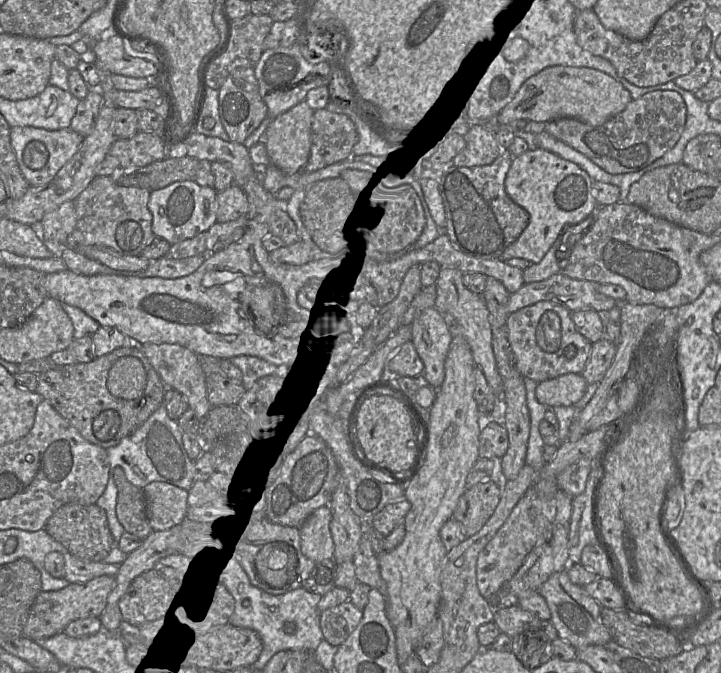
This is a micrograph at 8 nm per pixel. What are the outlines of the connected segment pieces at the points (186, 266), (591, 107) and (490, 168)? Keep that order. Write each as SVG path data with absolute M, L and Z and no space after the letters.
M200 254L184 259L172 259L168 256L150 261L148 267L137 276L178 279L196 271L205 261L208 254Z
M551 66L528 78L514 98L497 114L499 124L516 120L548 122L562 118L574 118L591 126L599 126L619 114L632 100L628 90L605 73L586 67Z
M501 149L499 156L489 165L476 166L476 167L461 167L461 166L444 166L447 167L447 170L443 173L440 183L440 194L443 200L445 214L446 214L446 226L442 230L442 233L446 233L453 244L453 246L459 251L479 259L491 259L491 260L500 260L500 256L504 250L511 245L523 232L526 226L529 223L529 214L521 206L516 204L511 200L505 191L505 178L507 172L511 166L511 162L514 156L511 155L508 149Z

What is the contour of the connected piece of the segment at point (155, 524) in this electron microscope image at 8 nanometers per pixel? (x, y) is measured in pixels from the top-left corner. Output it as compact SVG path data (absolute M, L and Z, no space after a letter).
M163 481L144 486L147 518L153 531L169 529L188 517L189 490Z

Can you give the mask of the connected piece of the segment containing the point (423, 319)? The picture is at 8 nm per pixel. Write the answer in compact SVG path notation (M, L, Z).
M435 307L423 310L410 324L411 342L424 364L423 376L437 390L445 377L445 360L452 336Z

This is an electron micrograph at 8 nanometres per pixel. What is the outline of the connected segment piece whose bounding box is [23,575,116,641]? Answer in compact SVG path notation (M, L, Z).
M102 575L83 583L69 583L60 590L41 591L29 611L23 636L36 641L63 632L67 625L74 620L100 617L115 584L115 576Z

